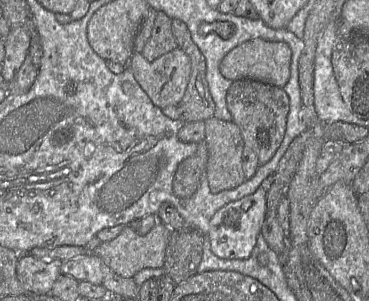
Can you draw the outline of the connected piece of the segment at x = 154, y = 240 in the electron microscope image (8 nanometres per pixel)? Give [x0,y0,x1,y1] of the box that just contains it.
[90,221,174,278]

